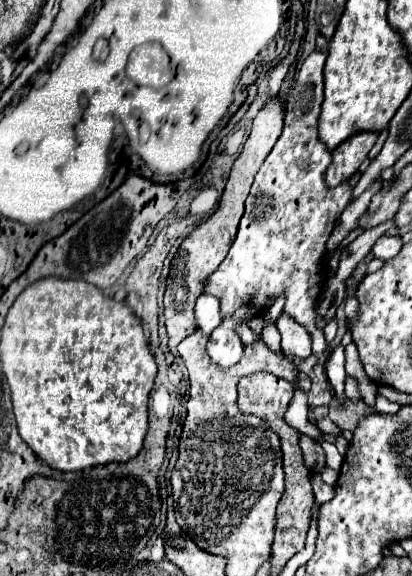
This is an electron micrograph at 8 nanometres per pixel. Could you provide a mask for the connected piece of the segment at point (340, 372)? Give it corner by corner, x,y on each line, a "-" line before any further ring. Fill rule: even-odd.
336,346
330,350
330,360
326,364
326,376
328,376
328,382
334,390
334,396
344,402
344,378
346,378
346,372
344,372
344,348
342,346

